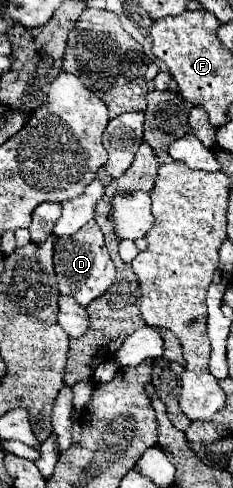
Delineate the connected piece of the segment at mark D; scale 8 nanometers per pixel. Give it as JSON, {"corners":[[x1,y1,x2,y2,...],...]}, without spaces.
{"corners":[[94,219,88,221,78,233,56,239,54,271,56,271,56,279,58,279,58,291,62,295,72,295,82,307,86,307,90,301,102,297,110,289,110,285,114,285,116,267,104,245,102,231]]}

